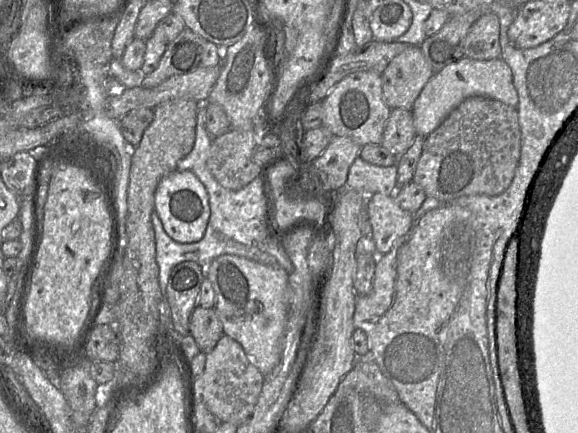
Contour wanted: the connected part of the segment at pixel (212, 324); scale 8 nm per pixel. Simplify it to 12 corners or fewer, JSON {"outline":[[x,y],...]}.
{"outline":[[197,306],[189,333],[209,353],[224,335],[215,308]]}

